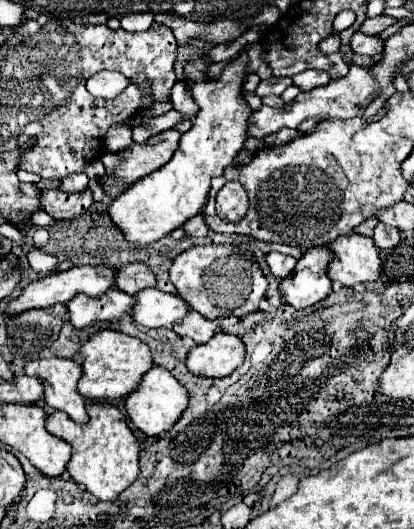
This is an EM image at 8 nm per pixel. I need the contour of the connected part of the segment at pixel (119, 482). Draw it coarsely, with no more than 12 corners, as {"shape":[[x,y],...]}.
{"shape":[[111,403],[45,419],[73,447],[67,473],[101,501],[139,475],[139,443]]}

